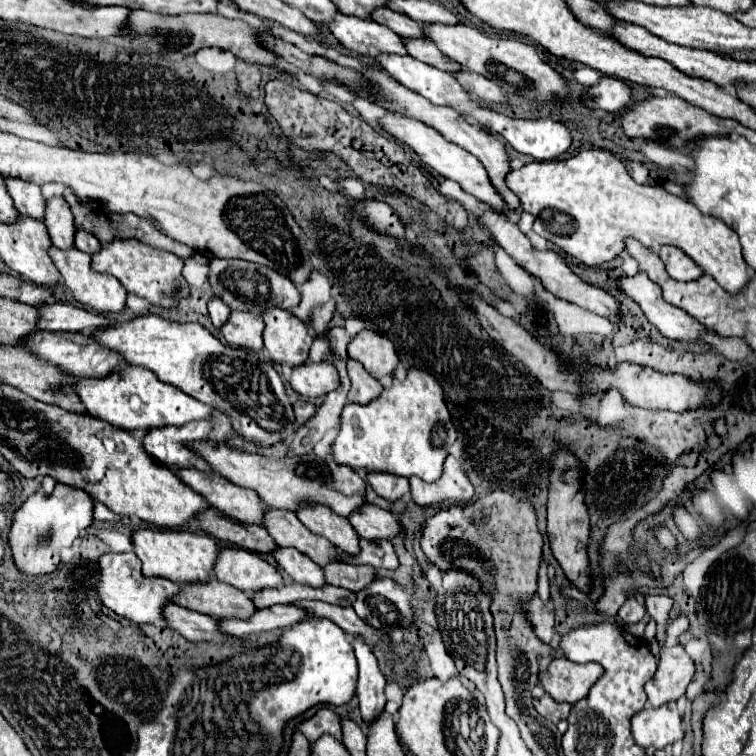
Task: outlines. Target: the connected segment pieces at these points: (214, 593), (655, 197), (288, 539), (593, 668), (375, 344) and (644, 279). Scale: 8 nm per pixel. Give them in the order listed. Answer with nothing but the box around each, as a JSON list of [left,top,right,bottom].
[[174,580,256,620],[506,148,748,292],[264,510,340,568],[540,658,604,704],[348,330,398,378],[618,272,708,342]]

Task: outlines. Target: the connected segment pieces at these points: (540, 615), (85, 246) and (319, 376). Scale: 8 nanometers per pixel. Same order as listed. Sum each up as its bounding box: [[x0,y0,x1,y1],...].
[[526,594,554,644],[74,230,102,254],[290,362,340,398]]

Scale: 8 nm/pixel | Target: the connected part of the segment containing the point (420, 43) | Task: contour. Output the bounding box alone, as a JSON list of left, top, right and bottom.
[404,38,462,74]

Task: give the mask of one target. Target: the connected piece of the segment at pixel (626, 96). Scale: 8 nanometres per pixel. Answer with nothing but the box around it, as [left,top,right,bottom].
[588,76,634,112]

